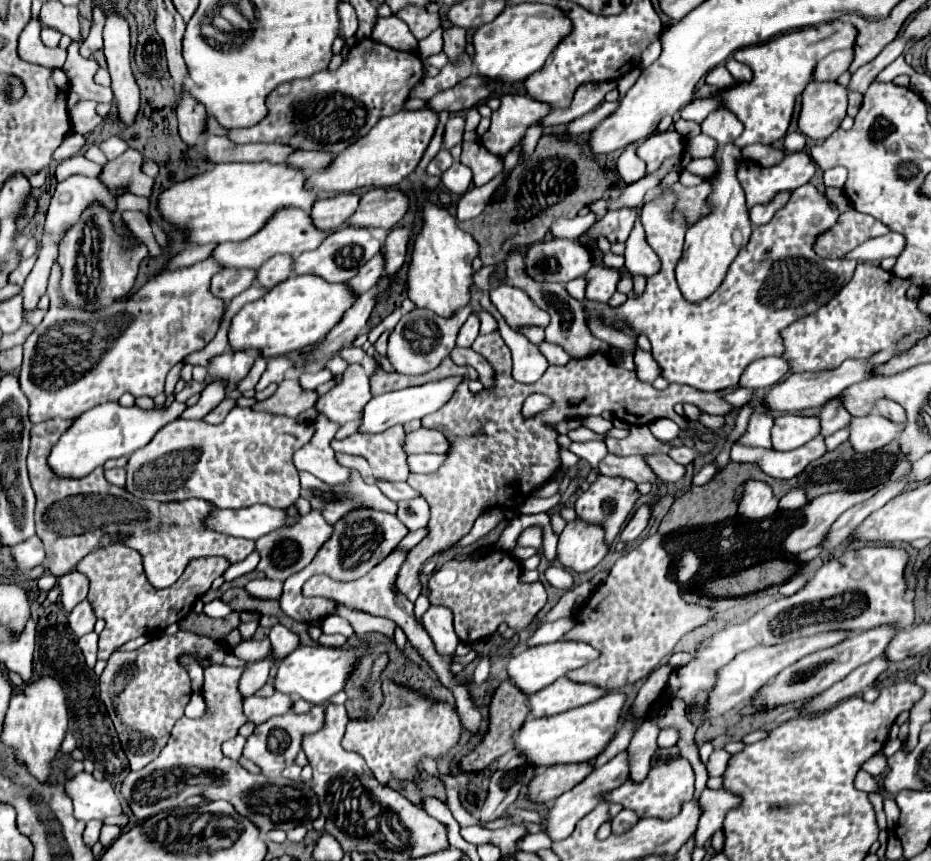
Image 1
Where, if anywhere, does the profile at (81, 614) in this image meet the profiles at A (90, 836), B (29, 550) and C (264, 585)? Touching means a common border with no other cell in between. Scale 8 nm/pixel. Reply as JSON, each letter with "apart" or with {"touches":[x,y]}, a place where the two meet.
{"A":"apart","B":"apart","C":"apart"}

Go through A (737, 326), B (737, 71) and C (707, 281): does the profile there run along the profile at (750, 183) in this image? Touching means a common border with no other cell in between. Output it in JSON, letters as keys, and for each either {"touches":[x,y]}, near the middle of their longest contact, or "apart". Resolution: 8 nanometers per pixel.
{"A":{"touches":[800,185]},"B":"apart","C":{"touches":[739,183]}}

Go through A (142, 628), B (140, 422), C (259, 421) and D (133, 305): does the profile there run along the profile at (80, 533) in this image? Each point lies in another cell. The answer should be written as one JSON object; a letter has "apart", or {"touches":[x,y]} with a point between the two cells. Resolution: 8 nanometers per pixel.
{"A":{"touches":[181,574]},"B":{"touches":[64,475]},"C":{"touches":[168,501]},"D":{"touches":[55,416]}}

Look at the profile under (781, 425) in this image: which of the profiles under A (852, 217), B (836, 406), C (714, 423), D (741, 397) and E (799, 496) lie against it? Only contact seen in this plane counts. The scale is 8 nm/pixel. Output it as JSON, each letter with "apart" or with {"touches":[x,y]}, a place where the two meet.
{"A":"apart","B":{"touches":[820,424]},"C":"apart","D":"apart","E":"apart"}

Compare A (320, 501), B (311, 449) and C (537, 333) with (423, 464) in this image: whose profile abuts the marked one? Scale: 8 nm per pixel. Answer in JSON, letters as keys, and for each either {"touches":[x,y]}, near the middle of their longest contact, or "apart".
{"A":"apart","B":"apart","C":"apart"}

